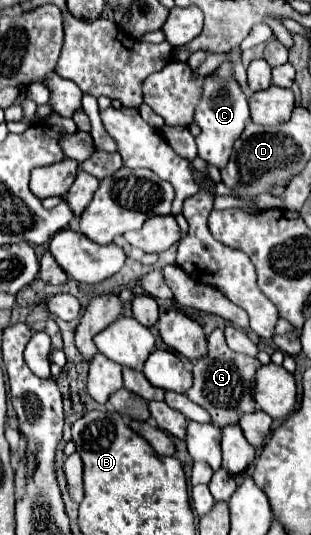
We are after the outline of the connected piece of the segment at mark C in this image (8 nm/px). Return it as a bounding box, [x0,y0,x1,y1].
[195,76,251,168]

